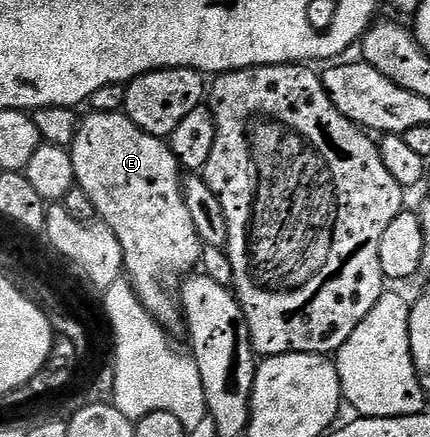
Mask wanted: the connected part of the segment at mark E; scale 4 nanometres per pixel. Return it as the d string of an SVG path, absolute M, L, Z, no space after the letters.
M123 111L89 112L87 116L81 120L80 130L76 132L74 143L70 146L76 184L93 203L95 216L118 237L118 243L122 245L126 279L131 283L142 307L146 307L148 314L165 330L181 328L182 313L177 298L168 294L167 287L160 280L163 277L183 278L191 274L201 264L202 246L198 231L194 231L194 219L190 219L190 211L186 211L178 159L161 138L142 132Z

